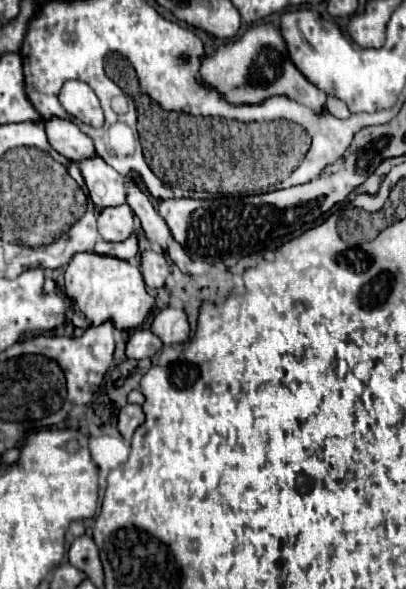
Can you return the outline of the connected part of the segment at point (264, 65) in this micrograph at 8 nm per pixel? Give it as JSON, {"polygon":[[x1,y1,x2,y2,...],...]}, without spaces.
{"polygon":[[273,24,253,26,237,42,219,46,219,50,213,56,203,60,201,80,203,84,217,88,221,94,225,94,229,102,235,102,235,104,239,102,257,104,269,96,283,94,297,100,299,104,313,108,315,112,321,112,327,100,325,92,321,92,297,70,297,66,289,58,289,52,285,58,285,50,287,50,287,44,281,36,279,26,273,26]]}

